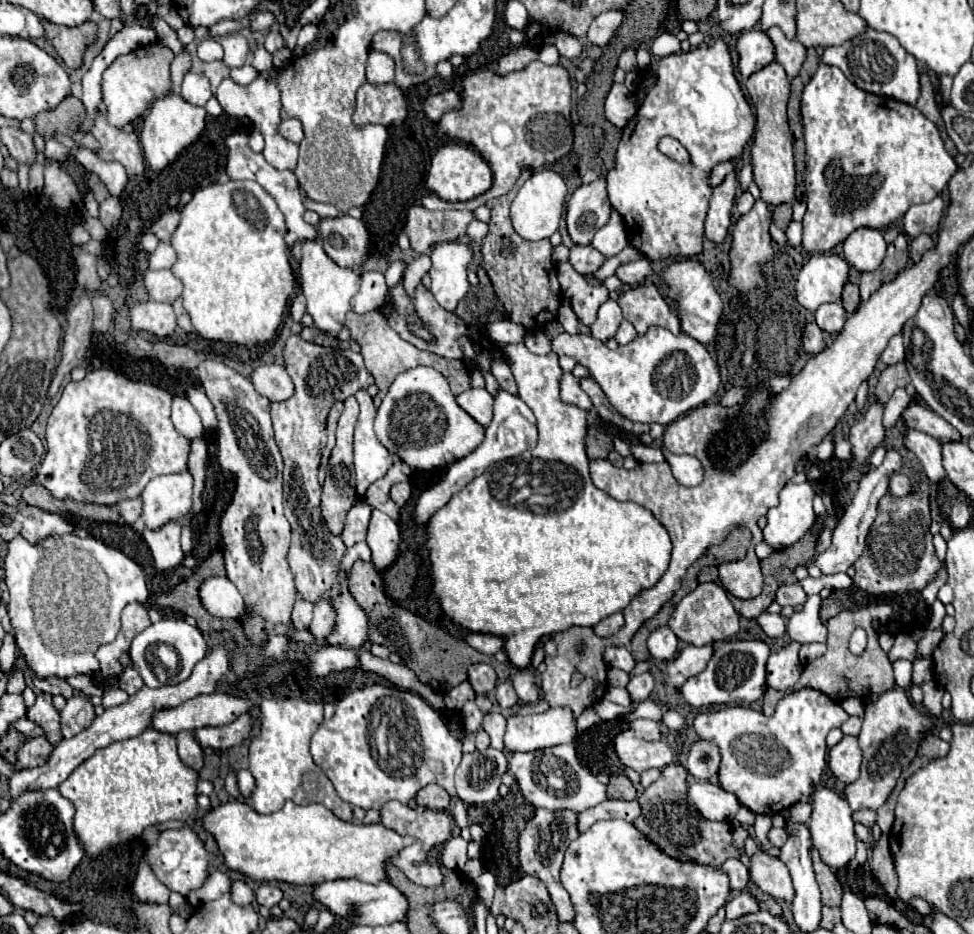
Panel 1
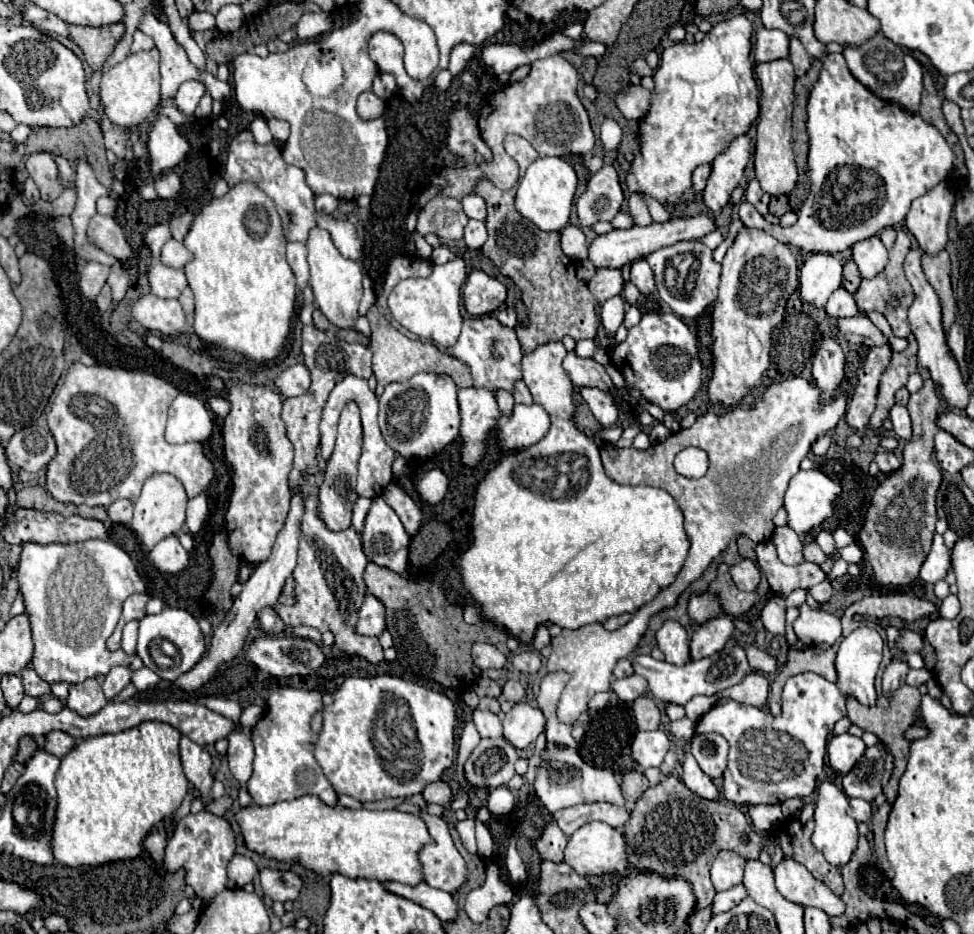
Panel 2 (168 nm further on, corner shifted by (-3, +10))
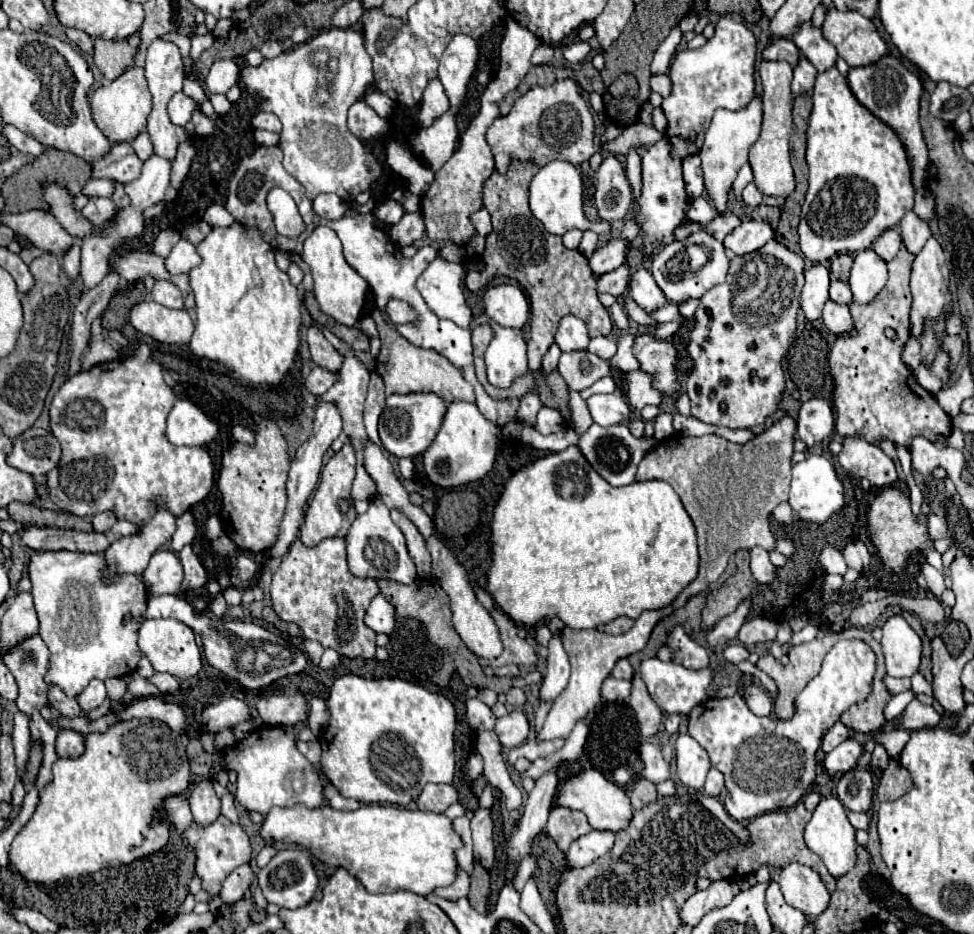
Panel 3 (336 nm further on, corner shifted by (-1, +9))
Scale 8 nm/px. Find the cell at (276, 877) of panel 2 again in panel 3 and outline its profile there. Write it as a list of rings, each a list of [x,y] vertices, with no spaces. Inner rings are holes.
[[[283,849],[279,851],[257,875],[259,879],[259,887],[265,895],[265,899],[269,903],[275,903],[277,907],[281,909],[299,909],[299,907],[305,907],[317,887],[319,887],[319,877],[317,877],[317,871],[311,863],[311,857],[307,851],[301,851],[301,849]]]

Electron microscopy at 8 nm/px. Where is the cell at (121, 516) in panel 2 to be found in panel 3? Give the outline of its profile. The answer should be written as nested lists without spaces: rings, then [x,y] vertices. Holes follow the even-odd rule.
[[[99,513],[91,519],[91,523],[93,523],[93,531],[105,533],[105,529],[111,529],[117,523],[117,517],[113,513]]]

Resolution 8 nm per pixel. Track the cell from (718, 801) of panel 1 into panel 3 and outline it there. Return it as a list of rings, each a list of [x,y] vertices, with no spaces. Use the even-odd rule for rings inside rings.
[[[681,733],[677,737],[675,761],[677,761],[677,777],[681,779],[681,783],[701,791],[705,785],[707,771],[711,767],[711,759],[707,751],[689,733]]]

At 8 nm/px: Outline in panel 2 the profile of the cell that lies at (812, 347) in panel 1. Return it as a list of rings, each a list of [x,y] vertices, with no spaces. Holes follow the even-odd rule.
[[[823,336],[819,340],[811,362],[813,362],[813,380],[823,390],[823,400],[829,400],[837,384],[843,380],[845,360],[847,360],[845,352],[835,338]]]

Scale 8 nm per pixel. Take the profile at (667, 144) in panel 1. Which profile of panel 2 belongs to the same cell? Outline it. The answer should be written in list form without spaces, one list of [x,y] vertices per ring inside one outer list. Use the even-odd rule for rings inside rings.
[[[701,164],[701,166],[695,168],[695,172],[693,172],[693,188],[695,188],[695,192],[703,192],[705,190],[709,172],[711,172],[711,164]]]

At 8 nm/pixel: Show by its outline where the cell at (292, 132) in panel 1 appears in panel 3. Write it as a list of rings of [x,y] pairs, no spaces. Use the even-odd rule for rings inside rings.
[[[259,111],[259,113],[253,115],[251,123],[253,123],[255,129],[267,129],[267,131],[275,131],[275,133],[281,131],[281,121],[279,121],[279,117],[275,113]]]

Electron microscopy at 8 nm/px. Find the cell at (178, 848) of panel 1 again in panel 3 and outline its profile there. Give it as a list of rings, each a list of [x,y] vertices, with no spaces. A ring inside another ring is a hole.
[[[219,817],[213,825],[209,827],[199,827],[197,823],[193,823],[187,831],[185,837],[189,839],[189,845],[195,847],[197,851],[197,875],[203,879],[203,889],[209,891],[211,895],[217,895],[225,877],[237,869],[243,863],[251,861],[251,843],[247,833],[241,829],[241,825],[231,823],[227,817]]]

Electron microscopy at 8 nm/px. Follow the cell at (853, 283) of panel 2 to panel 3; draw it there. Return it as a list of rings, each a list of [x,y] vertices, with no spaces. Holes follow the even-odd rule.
[[[843,253],[843,255],[835,255],[831,259],[831,275],[839,281],[847,281],[849,279],[849,271],[851,271],[851,265],[853,265],[853,257]]]

